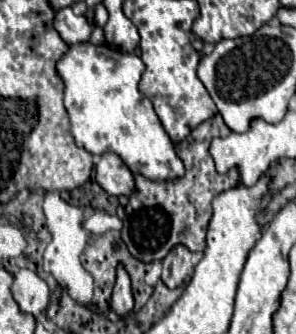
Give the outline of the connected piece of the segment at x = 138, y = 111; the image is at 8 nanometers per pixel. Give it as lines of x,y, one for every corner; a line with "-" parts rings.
89,42
71,44
57,62
57,72
65,82
65,108
71,118
71,132
75,136
75,142
95,156
103,152
119,154
133,174
145,174
145,178
149,180
177,178
177,174
183,174
185,168
181,158
175,154
173,142
161,126
161,120
157,118
153,102
139,90
143,70
145,64
135,54
113,50
109,46
99,46
97,50
97,46

